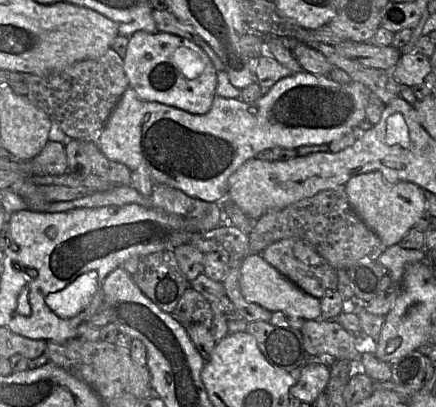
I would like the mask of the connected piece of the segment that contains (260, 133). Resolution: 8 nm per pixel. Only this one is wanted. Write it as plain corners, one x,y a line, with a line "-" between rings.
301,70
279,80
256,102
216,96
206,114
195,115
176,107
144,101
128,87
98,133
96,144
109,160
124,164
131,171
148,174
154,184
176,188
192,198
220,203
227,196
230,176
248,160
257,159
260,151
329,144
356,128
366,120
368,95
368,89
359,82
341,84
329,76

